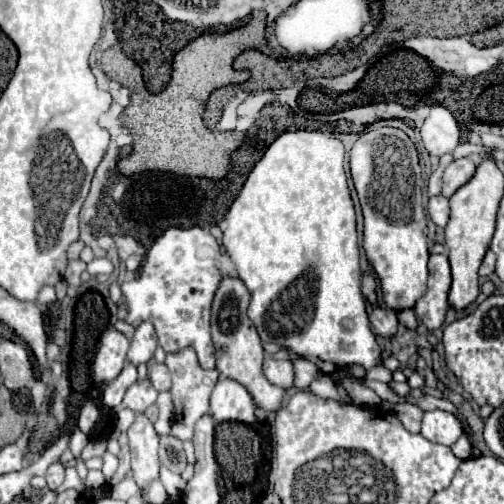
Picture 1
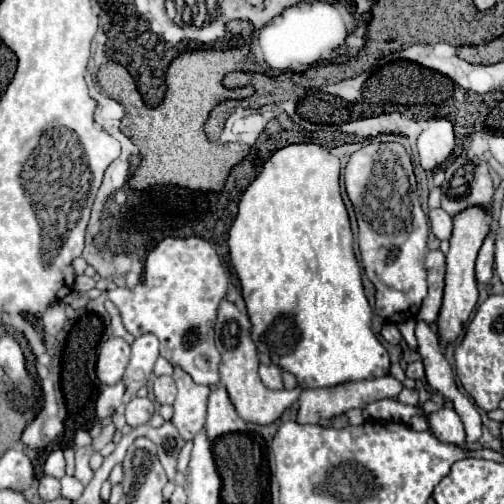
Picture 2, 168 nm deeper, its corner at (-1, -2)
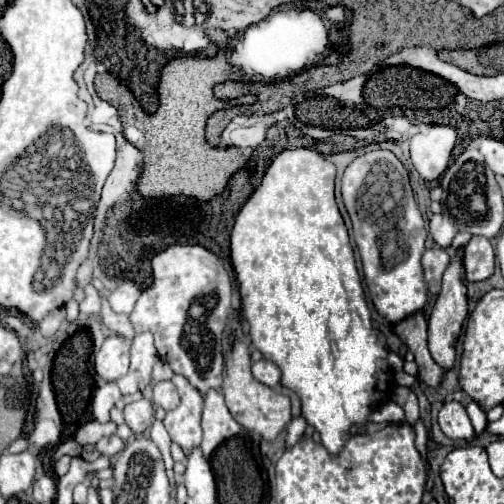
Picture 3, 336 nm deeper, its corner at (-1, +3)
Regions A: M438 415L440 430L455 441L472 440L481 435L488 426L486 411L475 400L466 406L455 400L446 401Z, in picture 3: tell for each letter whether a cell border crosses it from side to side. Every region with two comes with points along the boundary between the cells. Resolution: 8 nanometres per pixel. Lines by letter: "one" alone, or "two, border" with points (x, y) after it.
A: two, border (466, 406), (467, 418), (476, 435)

